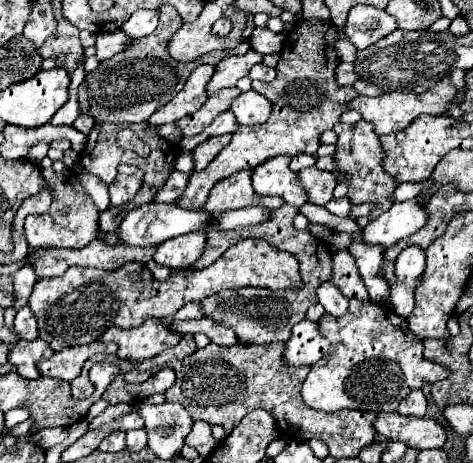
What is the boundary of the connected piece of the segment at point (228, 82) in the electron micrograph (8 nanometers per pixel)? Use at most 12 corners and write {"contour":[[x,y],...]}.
{"contour":[[262,54],[220,60],[208,84],[208,94],[236,86],[248,70],[262,62]]}

